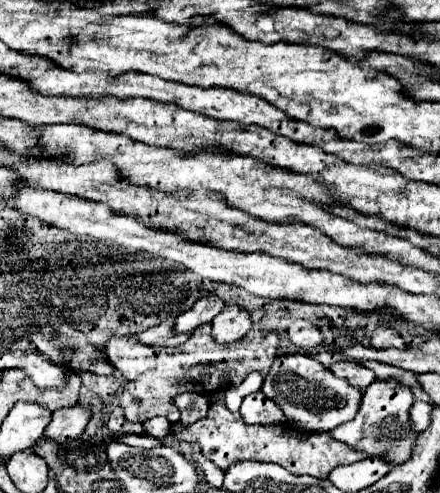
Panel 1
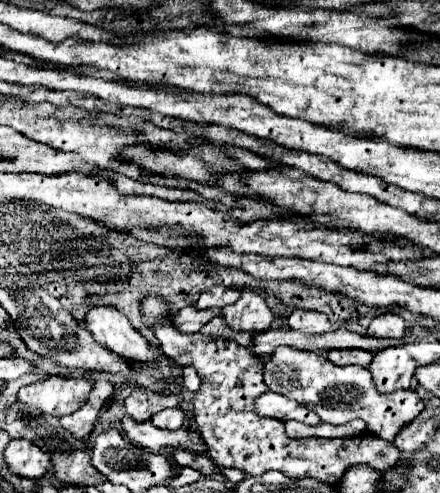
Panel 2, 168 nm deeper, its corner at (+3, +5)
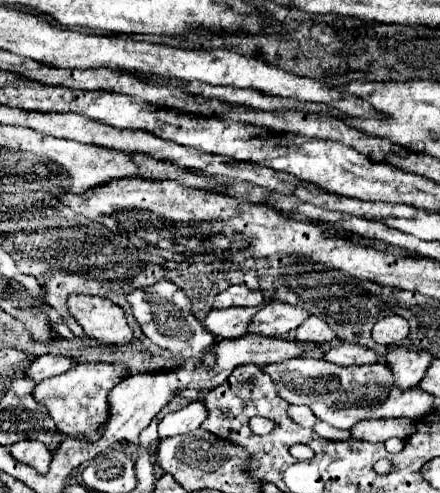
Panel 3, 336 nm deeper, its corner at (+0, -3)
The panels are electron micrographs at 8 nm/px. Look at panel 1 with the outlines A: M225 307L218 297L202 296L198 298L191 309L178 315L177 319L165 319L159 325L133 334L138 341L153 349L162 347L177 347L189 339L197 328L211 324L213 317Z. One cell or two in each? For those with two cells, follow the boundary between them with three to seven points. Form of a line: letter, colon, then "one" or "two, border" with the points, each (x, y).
A: two, border (175, 319), (172, 330), (189, 335)

